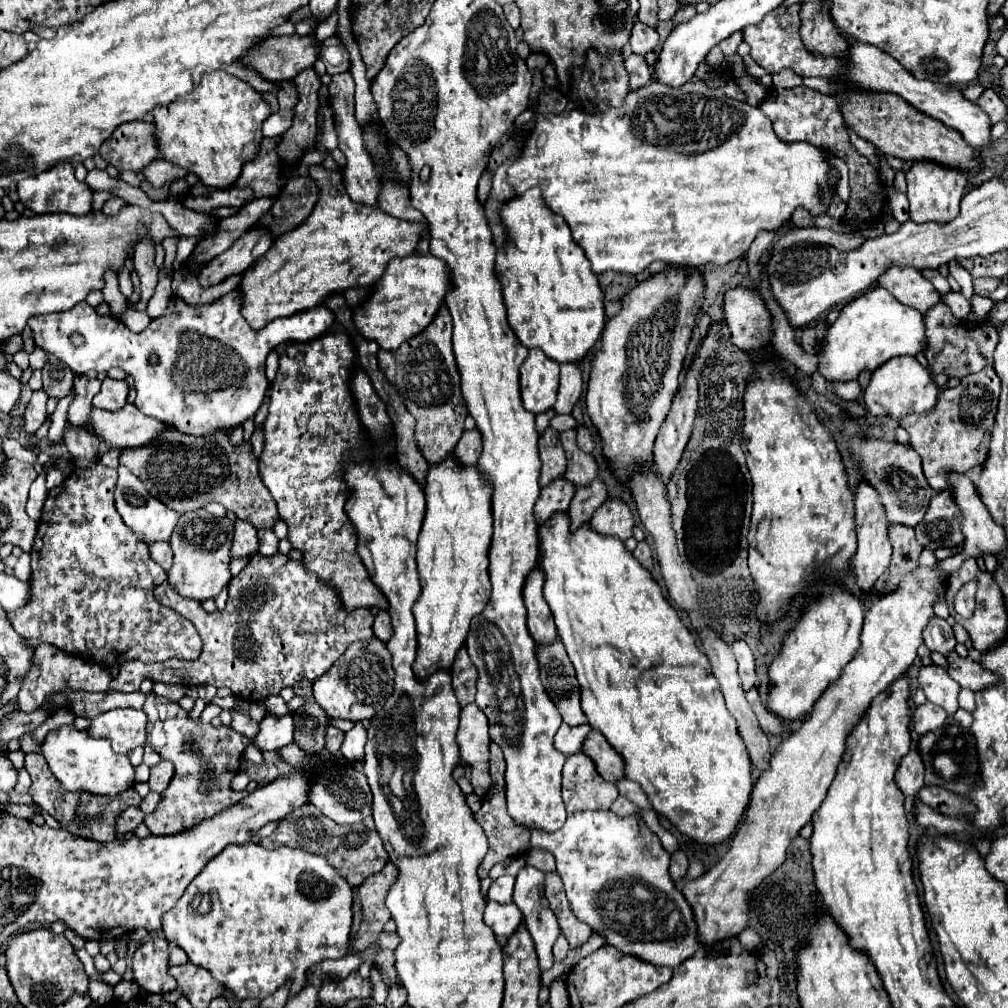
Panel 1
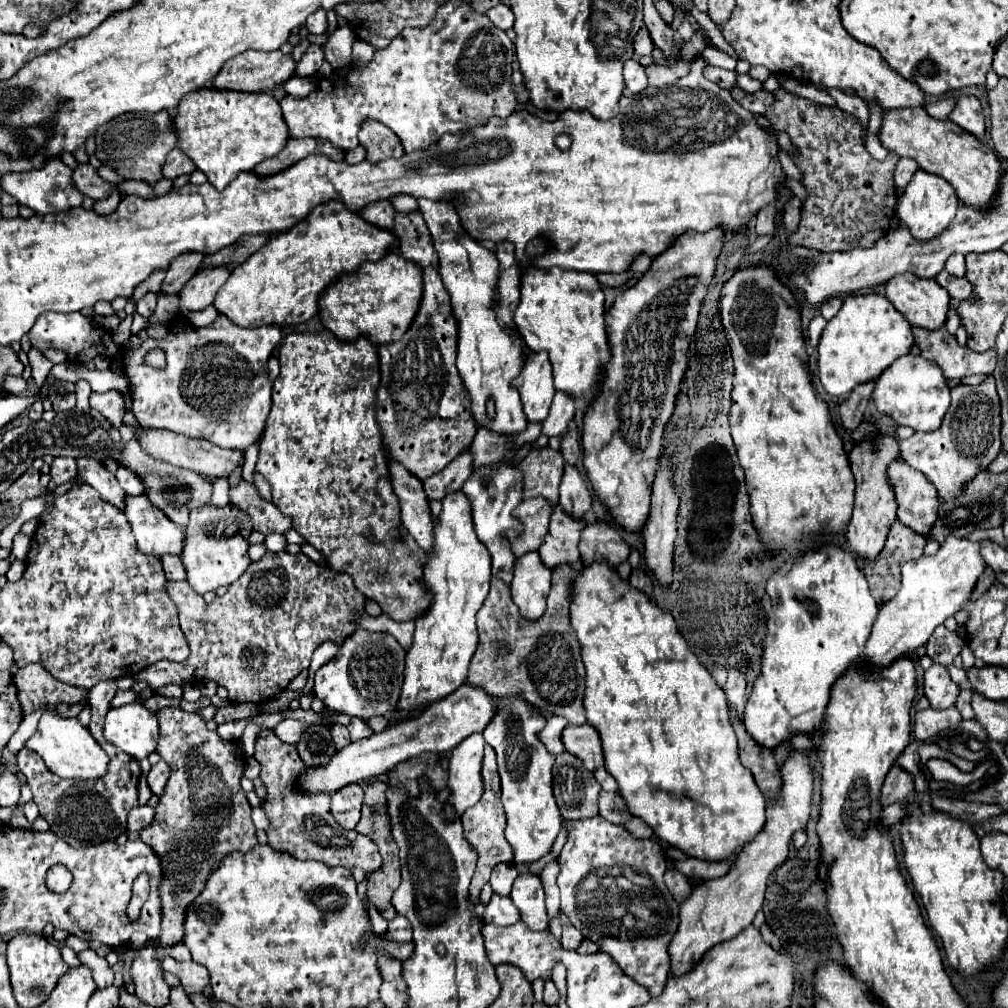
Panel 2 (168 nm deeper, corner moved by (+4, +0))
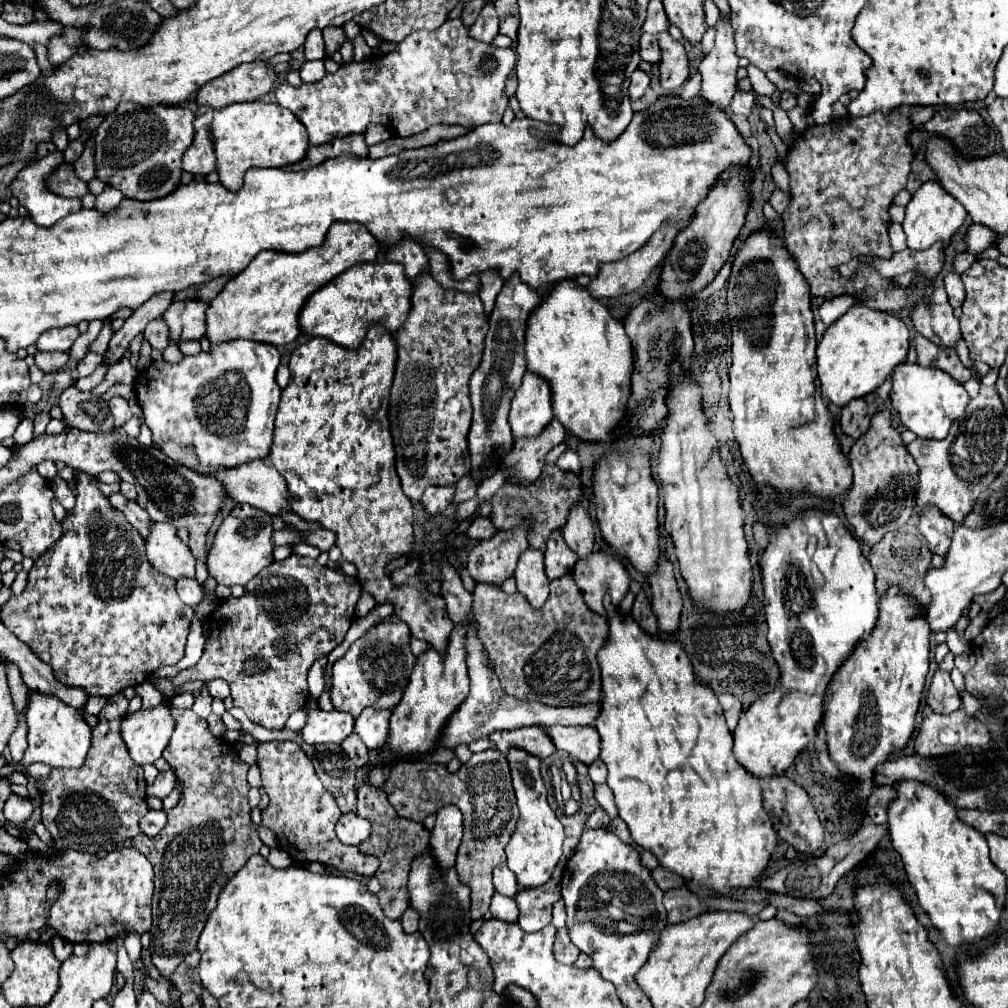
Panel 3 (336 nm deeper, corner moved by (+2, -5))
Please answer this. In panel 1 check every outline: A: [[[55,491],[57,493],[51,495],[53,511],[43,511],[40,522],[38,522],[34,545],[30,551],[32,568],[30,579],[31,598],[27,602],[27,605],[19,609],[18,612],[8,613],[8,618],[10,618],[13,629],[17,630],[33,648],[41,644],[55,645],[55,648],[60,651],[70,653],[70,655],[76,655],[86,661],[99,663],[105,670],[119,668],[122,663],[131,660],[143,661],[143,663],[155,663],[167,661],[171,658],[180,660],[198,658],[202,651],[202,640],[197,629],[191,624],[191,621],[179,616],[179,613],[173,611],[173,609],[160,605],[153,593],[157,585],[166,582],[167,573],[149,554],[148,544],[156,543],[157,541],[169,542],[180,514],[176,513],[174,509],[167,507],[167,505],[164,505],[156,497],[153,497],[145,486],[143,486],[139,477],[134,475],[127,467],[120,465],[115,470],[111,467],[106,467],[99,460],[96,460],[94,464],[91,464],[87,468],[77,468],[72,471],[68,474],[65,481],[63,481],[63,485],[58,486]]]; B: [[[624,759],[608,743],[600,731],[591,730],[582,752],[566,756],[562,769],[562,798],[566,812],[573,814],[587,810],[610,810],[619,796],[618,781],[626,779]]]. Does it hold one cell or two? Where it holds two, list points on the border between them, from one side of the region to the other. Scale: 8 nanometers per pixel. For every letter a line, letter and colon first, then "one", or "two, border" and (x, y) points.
A: two, border (116, 469), (117, 478), (113, 492), (115, 510), (123, 523), (147, 544)
B: two, border (582, 752), (591, 757), (595, 769), (606, 780), (615, 784)

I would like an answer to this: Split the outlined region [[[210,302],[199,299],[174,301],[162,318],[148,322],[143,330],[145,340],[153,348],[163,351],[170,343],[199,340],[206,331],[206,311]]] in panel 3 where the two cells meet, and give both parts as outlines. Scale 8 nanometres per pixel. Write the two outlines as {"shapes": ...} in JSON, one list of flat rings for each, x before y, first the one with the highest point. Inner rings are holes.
{"shapes":[[[199,299,174,301,162,314,162,321,170,333,170,343,178,345,180,341,199,340,206,331,206,311,210,302]],[[156,318,152,322,148,322,147,327,143,330,143,335,153,348,160,351,163,351,170,344,170,333,166,327,166,322,162,321,162,318]]]}

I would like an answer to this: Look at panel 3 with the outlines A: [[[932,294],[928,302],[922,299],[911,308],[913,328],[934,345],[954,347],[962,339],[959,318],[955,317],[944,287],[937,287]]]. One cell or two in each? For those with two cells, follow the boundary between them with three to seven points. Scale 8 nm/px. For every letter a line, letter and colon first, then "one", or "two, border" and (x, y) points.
A: one

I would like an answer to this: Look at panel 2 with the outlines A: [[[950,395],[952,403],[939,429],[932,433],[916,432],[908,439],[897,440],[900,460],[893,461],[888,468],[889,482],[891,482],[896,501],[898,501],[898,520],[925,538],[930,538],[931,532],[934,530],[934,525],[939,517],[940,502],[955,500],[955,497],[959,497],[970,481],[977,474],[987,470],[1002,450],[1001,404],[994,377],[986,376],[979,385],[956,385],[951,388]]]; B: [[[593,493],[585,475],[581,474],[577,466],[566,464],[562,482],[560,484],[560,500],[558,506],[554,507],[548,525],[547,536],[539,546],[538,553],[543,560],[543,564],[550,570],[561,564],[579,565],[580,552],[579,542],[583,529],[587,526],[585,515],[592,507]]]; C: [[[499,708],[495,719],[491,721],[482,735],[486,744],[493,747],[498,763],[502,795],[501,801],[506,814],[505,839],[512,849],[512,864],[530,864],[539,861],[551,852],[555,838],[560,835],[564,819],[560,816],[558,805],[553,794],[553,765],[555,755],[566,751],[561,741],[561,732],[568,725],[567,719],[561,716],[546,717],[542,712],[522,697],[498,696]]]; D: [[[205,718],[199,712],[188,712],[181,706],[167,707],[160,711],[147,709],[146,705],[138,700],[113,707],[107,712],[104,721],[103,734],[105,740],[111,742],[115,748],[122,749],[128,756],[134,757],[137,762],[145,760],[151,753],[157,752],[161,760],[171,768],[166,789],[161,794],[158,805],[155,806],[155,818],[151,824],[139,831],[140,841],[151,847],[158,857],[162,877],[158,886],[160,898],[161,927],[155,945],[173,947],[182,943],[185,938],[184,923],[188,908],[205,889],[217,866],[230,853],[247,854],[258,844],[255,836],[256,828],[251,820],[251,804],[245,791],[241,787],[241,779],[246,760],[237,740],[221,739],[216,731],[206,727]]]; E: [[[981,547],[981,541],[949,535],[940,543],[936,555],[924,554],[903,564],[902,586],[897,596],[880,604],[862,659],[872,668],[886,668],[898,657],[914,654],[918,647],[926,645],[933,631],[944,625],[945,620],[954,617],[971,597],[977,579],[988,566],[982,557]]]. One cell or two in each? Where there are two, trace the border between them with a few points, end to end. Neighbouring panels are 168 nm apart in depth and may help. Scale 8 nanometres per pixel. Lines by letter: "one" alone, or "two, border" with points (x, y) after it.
A: two, border (900, 460), (903, 460), (920, 472), (931, 483), (941, 500)
B: two, border (558, 506), (573, 518), (583, 518)
C: two, border (547, 717), (537, 736), (542, 745), (554, 755)
D: two, border (156, 712), (159, 728), (156, 751)
E: one

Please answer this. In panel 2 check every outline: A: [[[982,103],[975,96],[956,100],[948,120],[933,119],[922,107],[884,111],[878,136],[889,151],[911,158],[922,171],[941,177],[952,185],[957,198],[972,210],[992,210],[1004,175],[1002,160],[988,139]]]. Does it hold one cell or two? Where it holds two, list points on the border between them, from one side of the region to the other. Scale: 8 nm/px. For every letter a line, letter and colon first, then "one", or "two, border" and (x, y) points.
A: two, border (948, 120), (952, 120), (977, 138), (986, 141)

